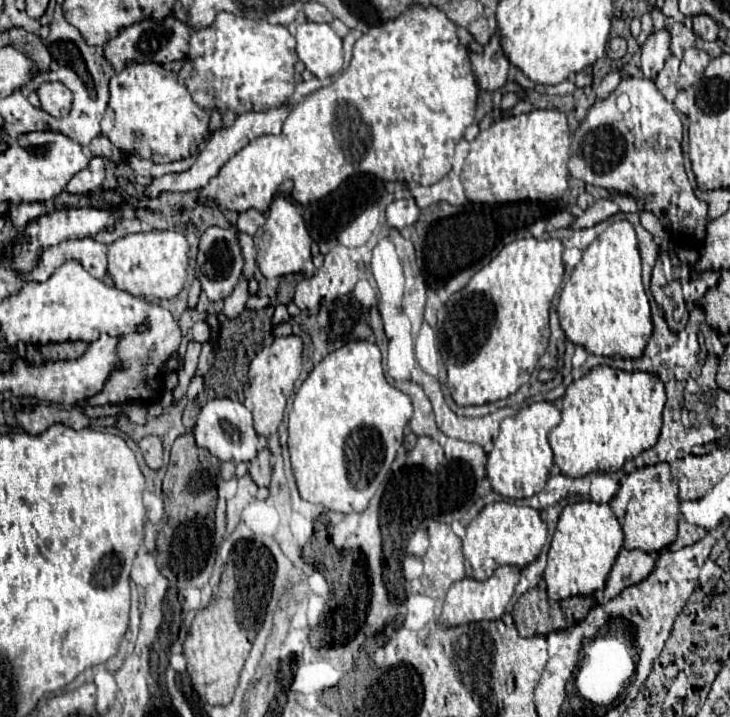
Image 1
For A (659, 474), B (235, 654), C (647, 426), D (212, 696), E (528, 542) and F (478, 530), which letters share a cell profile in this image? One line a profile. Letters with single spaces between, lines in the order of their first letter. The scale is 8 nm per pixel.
A
B D
C
E F

